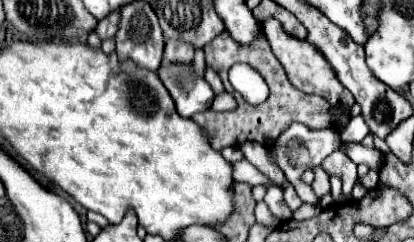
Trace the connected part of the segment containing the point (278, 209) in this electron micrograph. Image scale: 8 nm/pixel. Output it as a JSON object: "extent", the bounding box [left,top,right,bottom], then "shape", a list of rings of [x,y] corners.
{"extent":[264,184,292,220],"shape":[[[266,184],[266,196],[264,196],[264,202],[268,204],[270,212],[282,220],[288,220],[292,218],[292,210],[284,204],[282,200],[282,188],[274,186],[274,184]]]}

